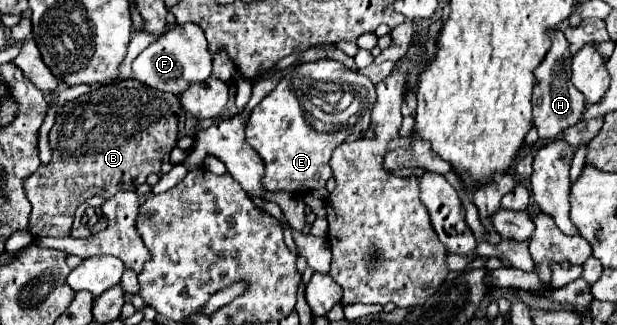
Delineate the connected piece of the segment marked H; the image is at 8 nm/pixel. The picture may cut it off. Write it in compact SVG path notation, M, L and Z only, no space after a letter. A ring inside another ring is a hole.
M555 29L553 33L549 33L549 39L551 39L551 49L547 51L545 59L533 73L535 81L537 81L533 87L533 123L543 141L557 139L563 133L563 129L575 125L575 121L579 121L585 111L583 93L579 93L579 89L575 89L575 85L571 85L573 55L569 51L569 41L561 29Z

